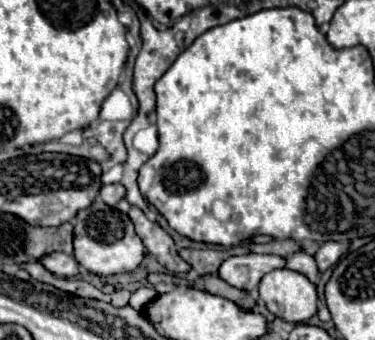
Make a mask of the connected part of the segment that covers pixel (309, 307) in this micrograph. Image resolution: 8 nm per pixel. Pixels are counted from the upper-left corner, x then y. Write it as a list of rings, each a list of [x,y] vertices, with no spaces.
[[[272,270],[260,282],[260,300],[266,308],[294,324],[302,324],[316,314],[316,286],[300,272],[294,270]]]

